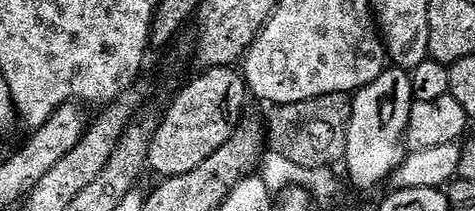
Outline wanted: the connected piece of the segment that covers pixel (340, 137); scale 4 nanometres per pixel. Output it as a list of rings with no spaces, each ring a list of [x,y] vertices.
[[[349,93],[321,96],[300,103],[275,105],[266,125],[269,151],[287,158],[288,162],[306,169],[325,169],[345,159],[347,132],[353,99]]]

